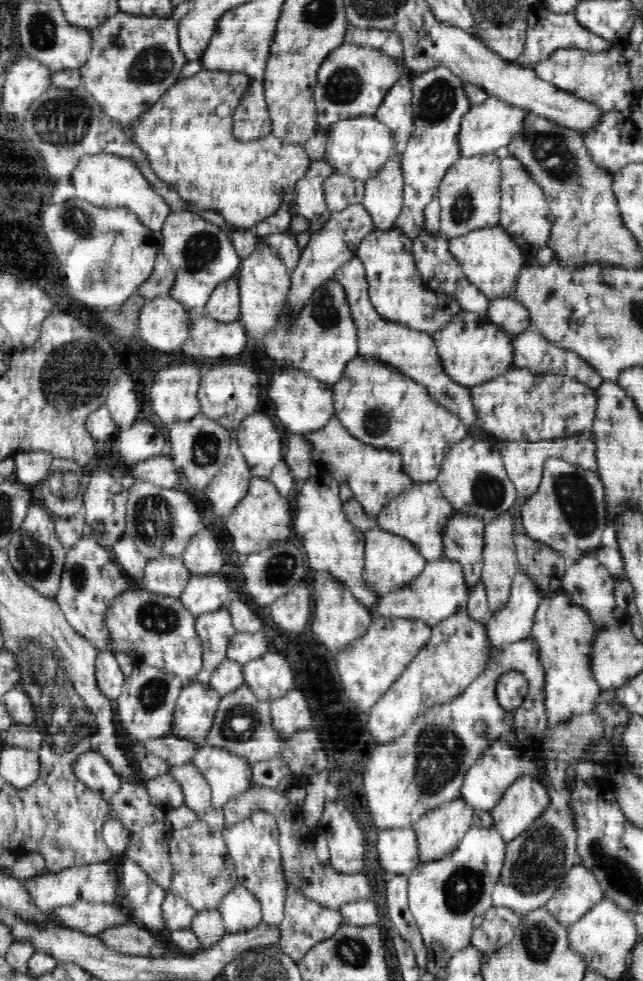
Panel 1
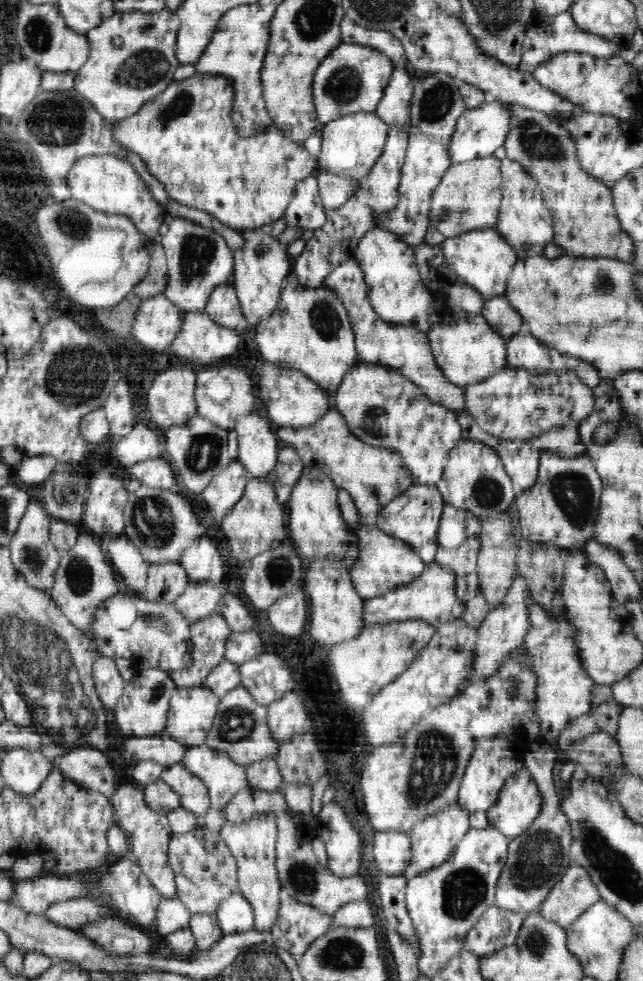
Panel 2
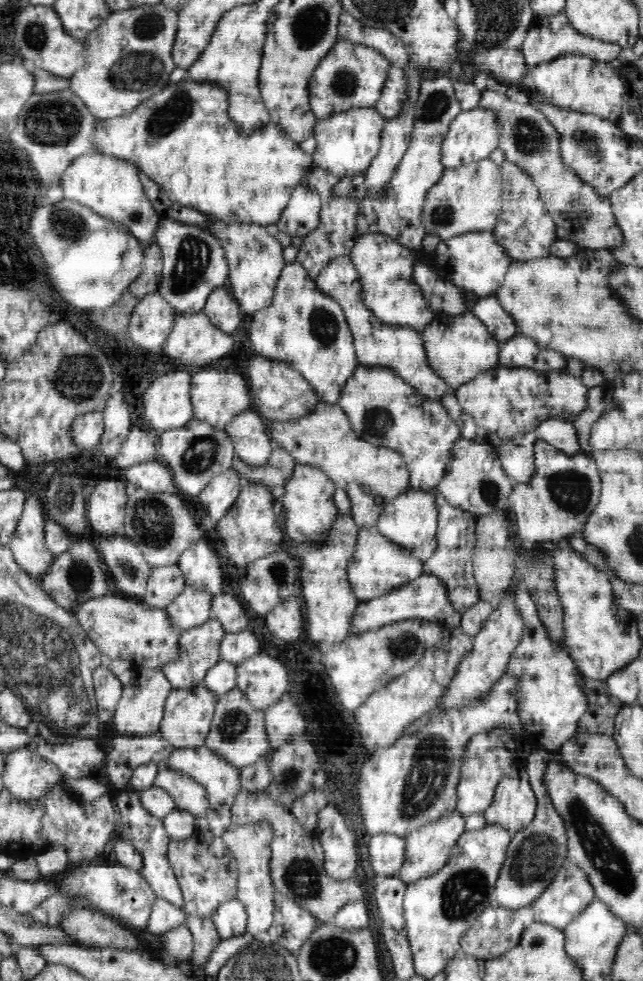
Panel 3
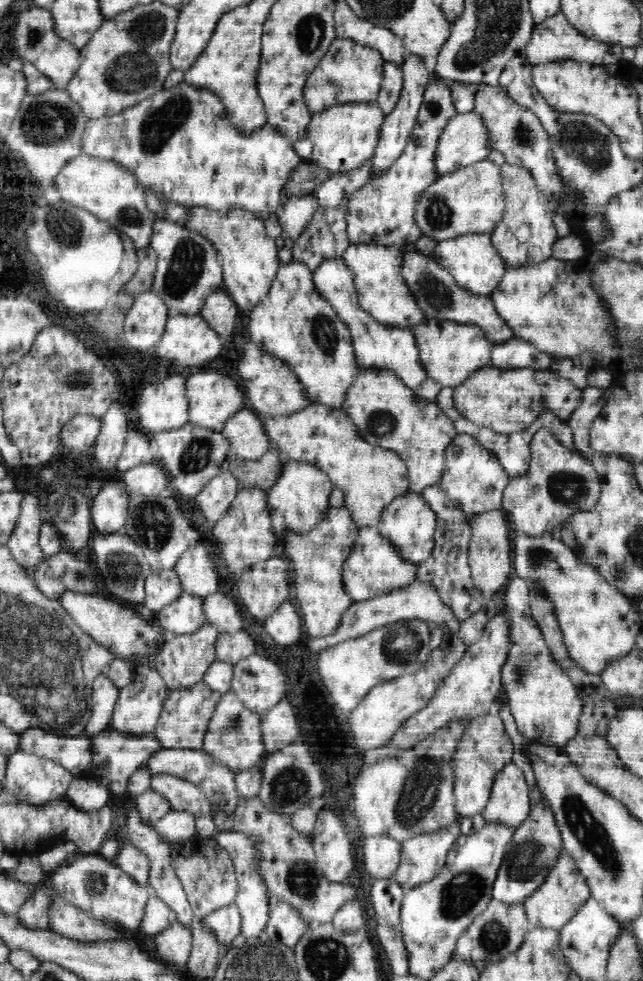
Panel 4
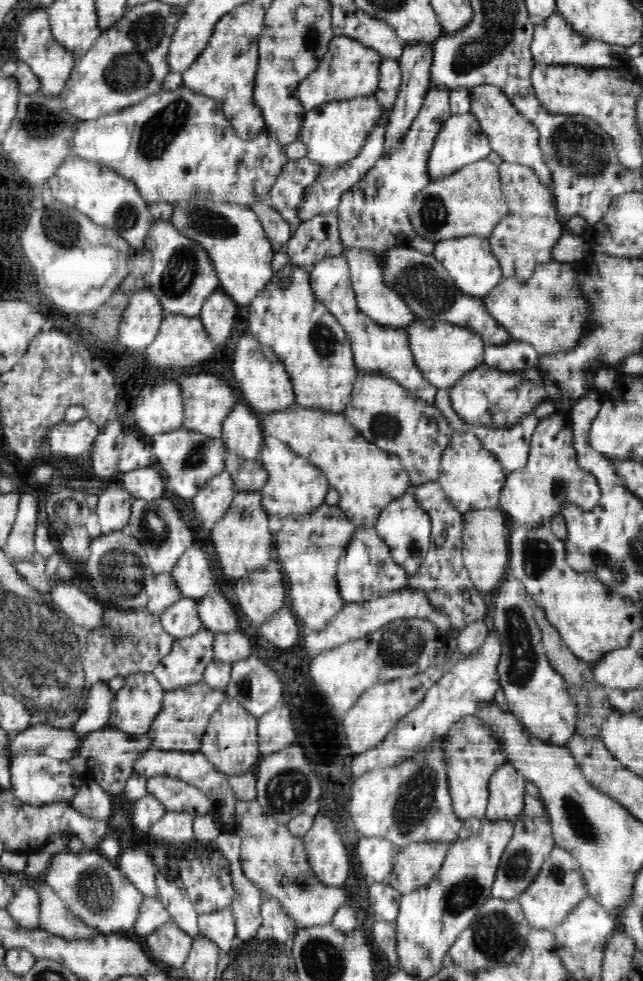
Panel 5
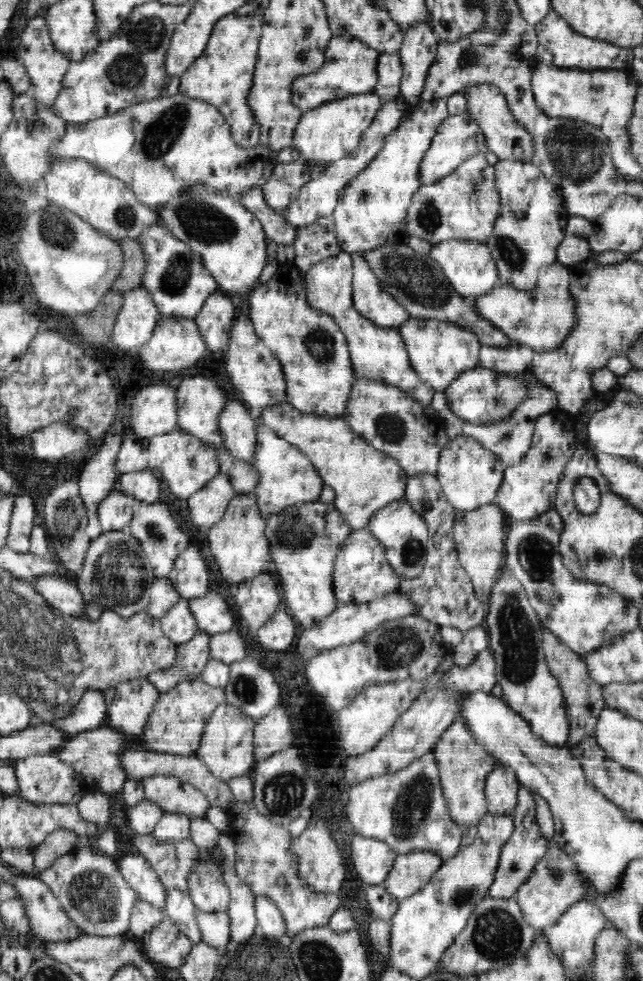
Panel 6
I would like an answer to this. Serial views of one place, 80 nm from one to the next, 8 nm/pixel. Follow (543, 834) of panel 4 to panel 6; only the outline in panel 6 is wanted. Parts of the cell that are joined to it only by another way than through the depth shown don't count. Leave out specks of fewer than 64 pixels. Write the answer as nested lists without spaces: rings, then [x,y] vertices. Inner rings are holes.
[[[526,787],[518,789],[518,802],[514,809],[513,821],[515,829],[510,840],[501,848],[499,852],[499,863],[495,872],[495,879],[490,885],[488,896],[501,899],[515,897],[518,888],[527,881],[534,866],[546,854],[549,849],[549,842],[541,833],[536,818],[536,803],[532,793]]]

